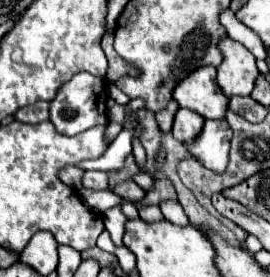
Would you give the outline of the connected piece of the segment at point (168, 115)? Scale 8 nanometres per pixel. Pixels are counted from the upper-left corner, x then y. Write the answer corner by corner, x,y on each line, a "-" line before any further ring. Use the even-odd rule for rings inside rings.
171,101
171,105
167,105
167,109
163,109
163,111
159,111
155,117
157,117
157,121
159,121
159,127
161,127
161,131
171,131
171,127
173,127
173,121
175,121
175,111
179,109
179,103
177,101

